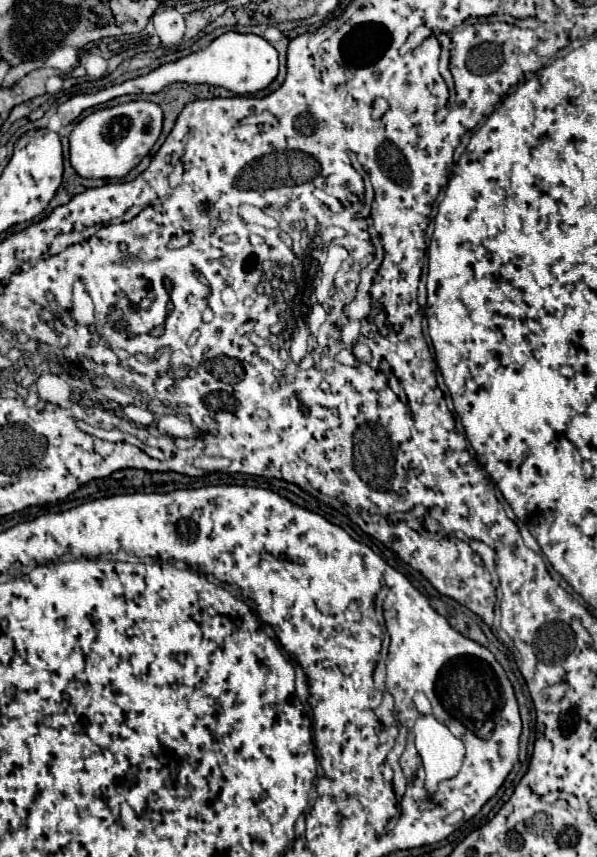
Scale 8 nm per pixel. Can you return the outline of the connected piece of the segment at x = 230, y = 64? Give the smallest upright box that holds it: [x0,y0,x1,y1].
[58,32,278,124]

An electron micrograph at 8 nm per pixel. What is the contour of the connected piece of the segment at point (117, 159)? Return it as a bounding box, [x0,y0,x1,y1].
[70,100,162,178]

